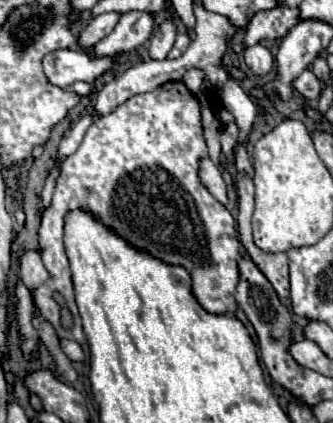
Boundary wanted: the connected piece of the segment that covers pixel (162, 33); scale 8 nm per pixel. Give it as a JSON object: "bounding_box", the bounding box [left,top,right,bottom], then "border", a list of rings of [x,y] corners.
{"bounding_box":[149,18,177,60],"border":[[[167,18],[157,28],[157,32],[153,34],[153,38],[149,42],[149,54],[151,54],[151,58],[155,58],[155,60],[167,58],[169,50],[175,44],[175,36],[177,36],[177,26],[175,26],[175,22],[171,18]]]}

